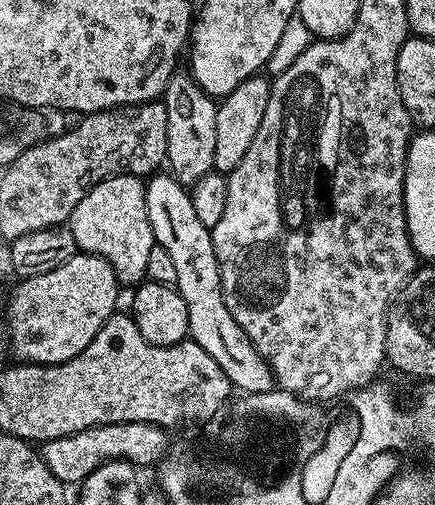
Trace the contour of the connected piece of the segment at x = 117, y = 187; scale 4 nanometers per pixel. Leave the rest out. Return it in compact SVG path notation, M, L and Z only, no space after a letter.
M109 176L100 182L72 210L68 227L82 252L104 258L116 274L119 285L137 286L146 280L148 253L155 244L148 222L146 186L136 176Z

